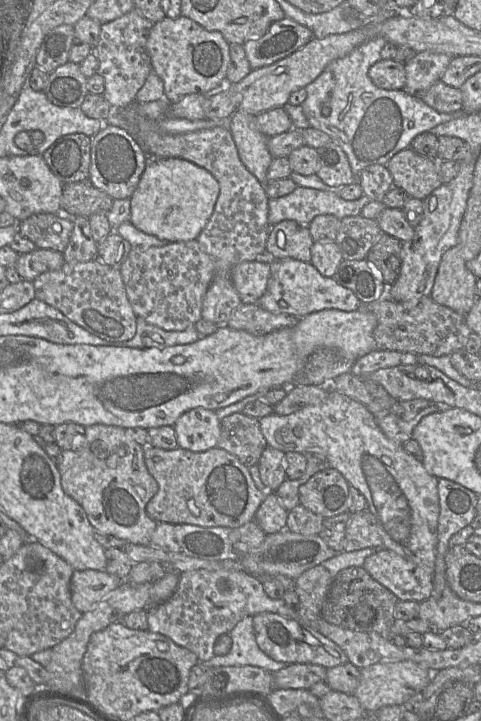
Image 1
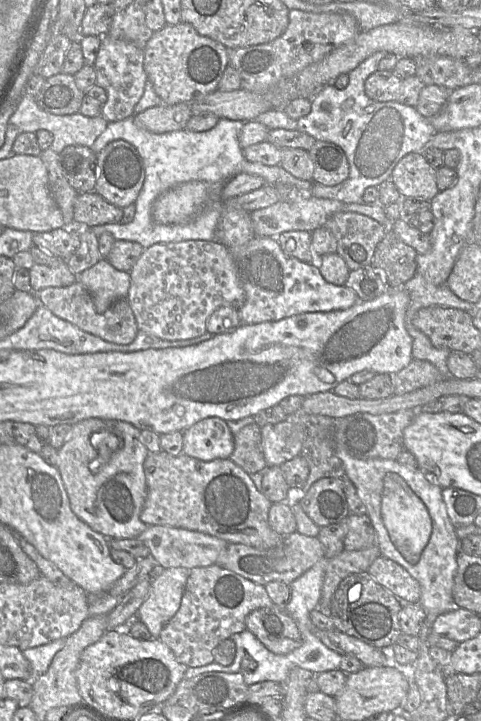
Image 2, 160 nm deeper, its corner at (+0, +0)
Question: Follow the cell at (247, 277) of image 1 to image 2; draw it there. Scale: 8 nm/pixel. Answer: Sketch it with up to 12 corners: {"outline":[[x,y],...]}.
{"outline":[[154,244],[129,272],[138,330],[206,333],[242,307],[227,247]]}

